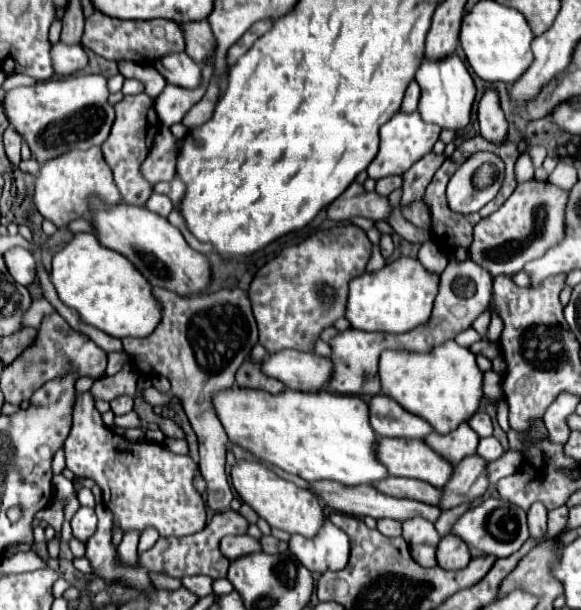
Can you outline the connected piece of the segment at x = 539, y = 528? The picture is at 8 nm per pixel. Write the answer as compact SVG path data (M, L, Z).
M533 503L527 511L527 519L531 537L541 537L547 531L547 509L543 507L543 503Z

